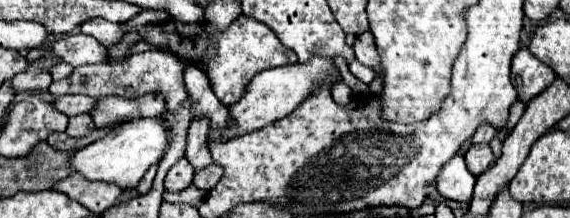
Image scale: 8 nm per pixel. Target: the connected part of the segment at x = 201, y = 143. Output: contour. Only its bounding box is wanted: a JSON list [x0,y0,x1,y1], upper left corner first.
[184,122,212,172]

